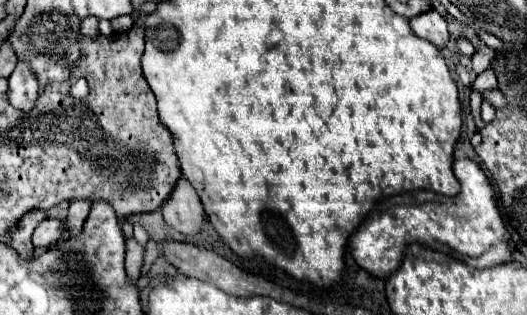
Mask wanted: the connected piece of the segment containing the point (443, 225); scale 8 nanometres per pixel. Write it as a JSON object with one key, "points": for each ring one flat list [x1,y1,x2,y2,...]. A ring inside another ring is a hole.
{"points":[[455,159,453,173,461,183,461,193,457,197,443,197,433,191,413,191,385,199,383,211,377,207,351,235,349,251,357,265,373,277,387,279,397,271,405,247,411,243,419,243,427,249,439,249,439,245,443,245,447,251,457,253,463,263,477,269,511,261,511,235,501,219,495,189,487,175,471,159]]}

